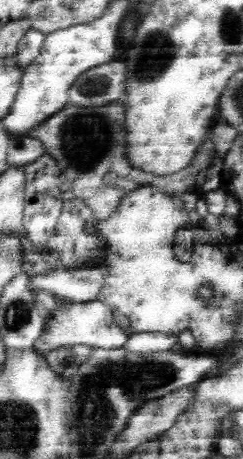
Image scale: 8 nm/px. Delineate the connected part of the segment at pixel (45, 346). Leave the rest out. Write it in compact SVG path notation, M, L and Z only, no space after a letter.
M98 300L86 303L63 302L43 318L44 330L40 338L32 345L30 352L38 358L40 356L46 358L49 353L68 347L68 345L85 345L102 349L120 347L123 344L124 336L111 312Z

